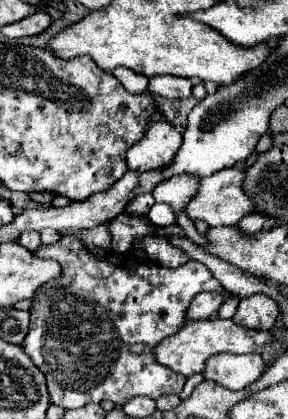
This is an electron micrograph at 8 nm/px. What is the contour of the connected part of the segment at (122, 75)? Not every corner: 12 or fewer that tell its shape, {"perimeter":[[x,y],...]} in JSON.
{"perimeter":[[115,68],[113,76],[127,92],[147,90],[149,78],[129,68]]}

